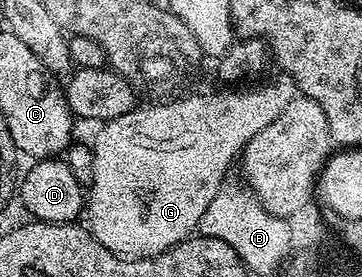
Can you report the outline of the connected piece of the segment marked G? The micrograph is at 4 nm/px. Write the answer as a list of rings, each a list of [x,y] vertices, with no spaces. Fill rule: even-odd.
[[[281,77],[282,79],[264,85],[256,85],[254,87],[246,87],[244,89],[236,89],[240,87],[230,87],[228,91],[218,91],[216,93],[208,93],[206,95],[192,95],[184,99],[170,101],[168,103],[160,103],[152,107],[137,107],[126,115],[115,117],[114,120],[105,122],[102,131],[95,137],[91,146],[92,152],[92,176],[90,182],[94,184],[94,195],[92,195],[92,221],[87,225],[96,239],[104,247],[117,256],[127,256],[135,259],[138,257],[154,258],[158,254],[164,253],[171,246],[184,241],[185,238],[191,236],[193,231],[199,226],[202,215],[205,214],[206,208],[214,199],[214,195],[225,184],[225,175],[233,163],[234,159],[239,158],[243,149],[250,139],[262,131],[262,128],[269,126],[289,106],[294,97],[297,96],[298,90],[291,78]]]

